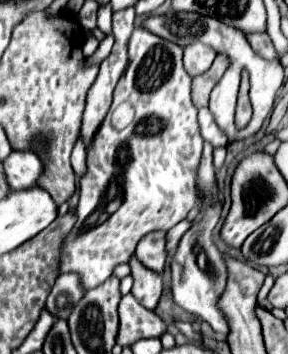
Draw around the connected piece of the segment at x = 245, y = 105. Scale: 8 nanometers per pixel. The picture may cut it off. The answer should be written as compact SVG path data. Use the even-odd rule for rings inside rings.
M243 70L235 111L235 126L237 128L245 128L249 124L249 120L251 120L251 102L249 96L247 96L249 89L249 74Z

